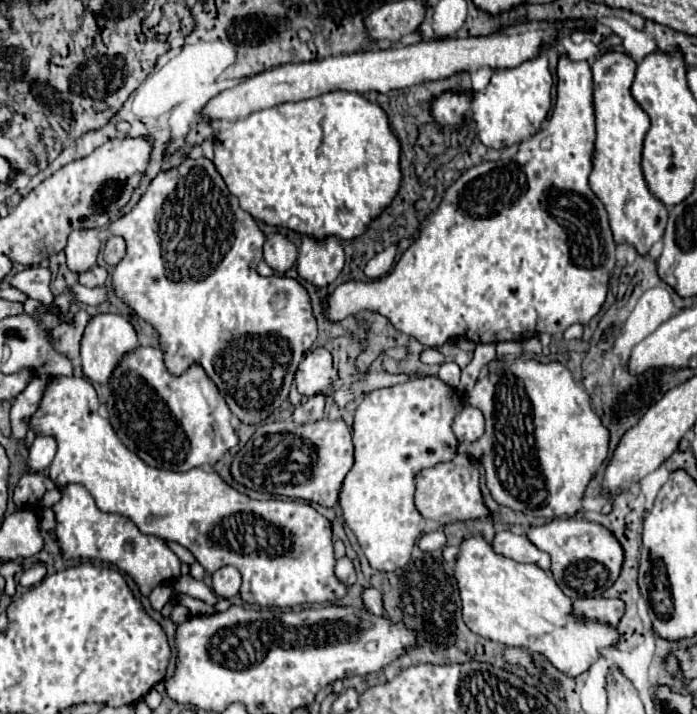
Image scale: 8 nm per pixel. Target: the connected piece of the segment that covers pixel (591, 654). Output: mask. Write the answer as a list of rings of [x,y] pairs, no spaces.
[[[481,535],[463,541],[455,563],[455,579],[463,603],[463,621],[473,633],[497,641],[505,647],[527,647],[531,653],[543,655],[555,669],[559,669],[571,679],[585,673],[597,659],[601,659],[603,649],[613,649],[619,643],[617,627],[609,623],[577,617],[573,613],[571,599],[563,595],[563,591],[557,587],[557,583],[547,571],[543,571],[533,563],[519,563],[503,555],[495,555],[491,545],[483,541]]]

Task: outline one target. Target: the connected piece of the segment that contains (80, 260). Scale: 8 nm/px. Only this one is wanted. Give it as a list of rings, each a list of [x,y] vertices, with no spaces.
[[[79,229],[69,235],[65,253],[67,253],[67,267],[73,273],[83,273],[89,271],[97,255],[101,251],[101,241],[99,241],[99,231],[97,229]]]

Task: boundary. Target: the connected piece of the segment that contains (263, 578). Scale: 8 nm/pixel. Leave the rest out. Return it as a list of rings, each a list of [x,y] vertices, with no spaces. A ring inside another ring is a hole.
[[[59,377],[57,381],[51,381],[51,383],[47,385],[47,393],[45,393],[45,397],[43,397],[43,401],[41,401],[39,411],[35,413],[35,417],[31,417],[29,425],[31,425],[37,433],[53,435],[53,437],[57,439],[57,455],[55,455],[51,467],[49,467],[49,479],[51,479],[53,483],[79,483],[79,485],[85,485],[85,487],[91,491],[91,495],[95,497],[97,507],[99,507],[101,511],[105,511],[105,513],[119,513],[119,515],[129,517],[129,519],[139,527],[139,531],[145,533],[145,535],[155,535],[155,537],[161,537],[161,539],[167,539],[167,541],[177,541],[179,545],[183,545],[185,549],[189,549],[189,551],[195,555],[195,559],[197,559],[197,561],[205,567],[205,571],[209,571],[209,573],[221,569],[223,565],[233,565],[233,567],[237,567],[237,569],[241,571],[241,575],[243,575],[243,585],[241,585],[241,593],[239,593],[239,595],[241,595],[241,599],[243,599],[245,603],[259,605],[259,607],[293,607],[293,605],[303,605],[303,603],[327,603],[327,601],[335,601],[335,599],[341,599],[341,597],[347,593],[347,589],[337,581],[337,577],[335,577],[335,573],[333,573],[333,569],[335,569],[335,553],[333,553],[331,523],[329,523],[323,515],[319,515],[311,505],[307,505],[307,502],[303,502],[302,500],[282,499],[280,497],[272,497],[267,500],[249,499],[247,495],[243,495],[243,493],[239,493],[237,489],[233,489],[231,485],[227,485],[227,483],[221,479],[219,473],[215,473],[215,471],[203,471],[201,467],[199,467],[199,469],[191,469],[191,473],[171,473],[171,471],[163,471],[163,469],[149,467],[147,463],[143,463],[133,451],[129,451],[129,449],[121,443],[121,439],[115,435],[111,423],[99,415],[97,393],[95,393],[93,385],[91,385],[87,379],[83,379],[83,377]],[[265,527],[279,527],[279,529],[283,529],[285,533],[291,535],[293,545],[291,545],[289,553],[285,553],[285,555],[281,555],[281,557],[275,557],[275,555],[269,555],[269,551],[265,551],[265,545],[269,545],[269,543],[265,543],[265,535],[267,535],[267,533],[265,533]]]

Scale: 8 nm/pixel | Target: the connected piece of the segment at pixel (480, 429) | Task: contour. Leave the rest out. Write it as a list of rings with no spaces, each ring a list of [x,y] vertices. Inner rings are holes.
[[[467,407],[453,421],[453,433],[459,443],[475,445],[485,433],[485,419],[477,407]]]

